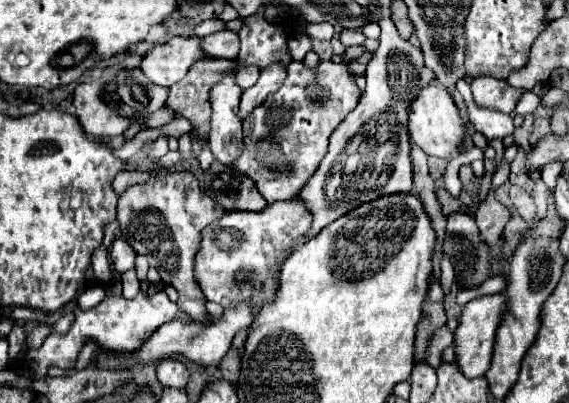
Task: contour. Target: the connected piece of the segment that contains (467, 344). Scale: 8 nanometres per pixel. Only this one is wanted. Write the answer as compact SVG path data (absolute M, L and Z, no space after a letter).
M504 294L482 296L468 302L462 308L458 328L454 330L454 364L466 378L484 376L492 360L492 334L496 334L496 322L500 322L500 310L504 308Z

